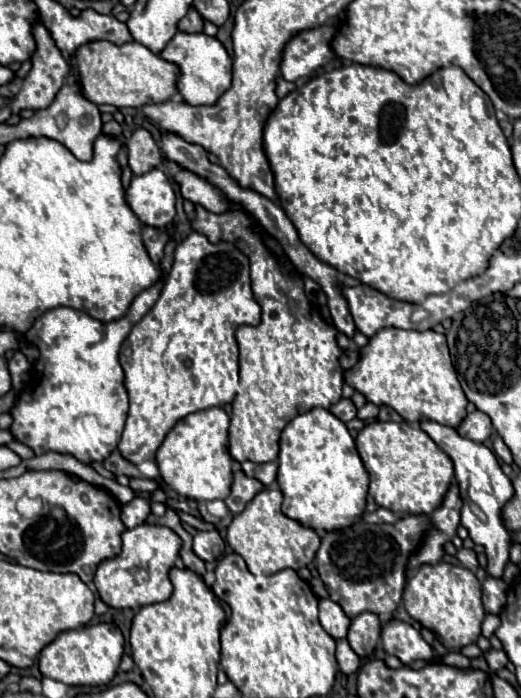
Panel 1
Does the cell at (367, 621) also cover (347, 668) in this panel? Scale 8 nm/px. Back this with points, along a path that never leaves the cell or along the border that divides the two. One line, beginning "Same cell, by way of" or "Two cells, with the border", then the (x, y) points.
Two cells, with the border (347, 639), (347, 641), (350, 643), (350, 646), (352, 647), (352, 650), (354, 650), (354, 652), (361, 658), (362, 662)

